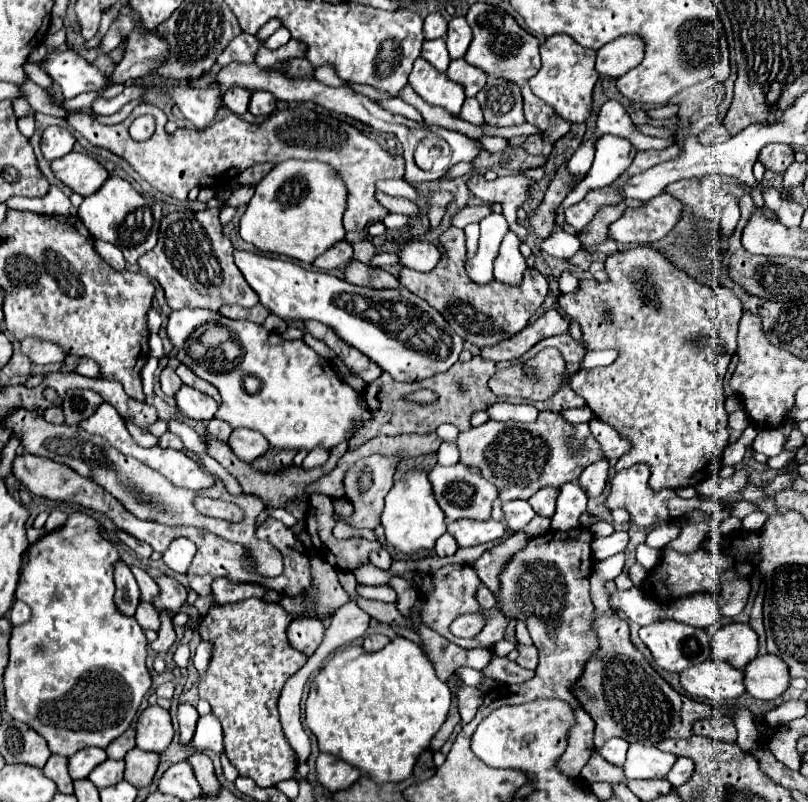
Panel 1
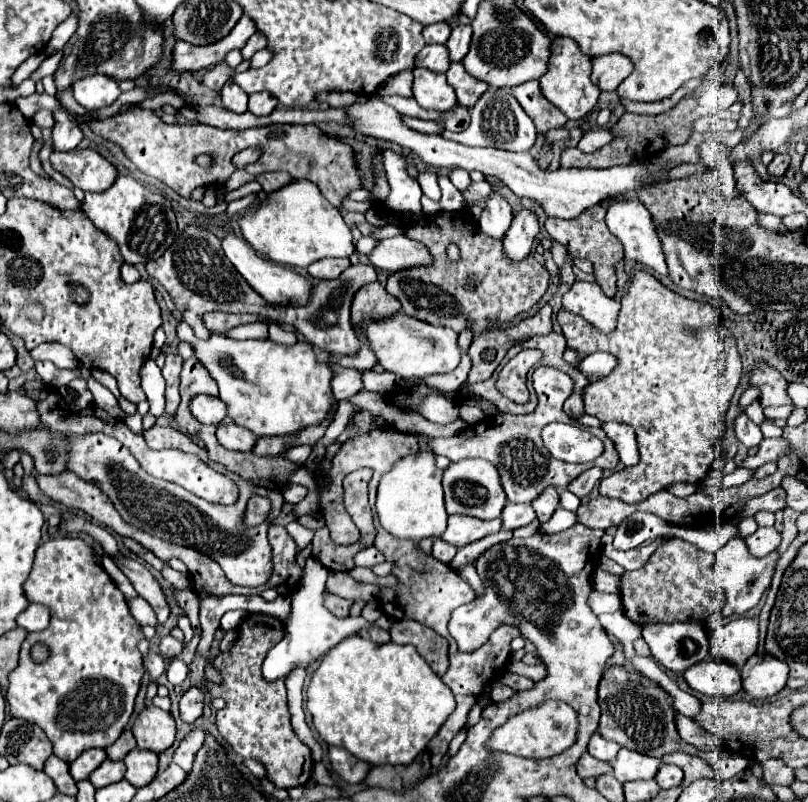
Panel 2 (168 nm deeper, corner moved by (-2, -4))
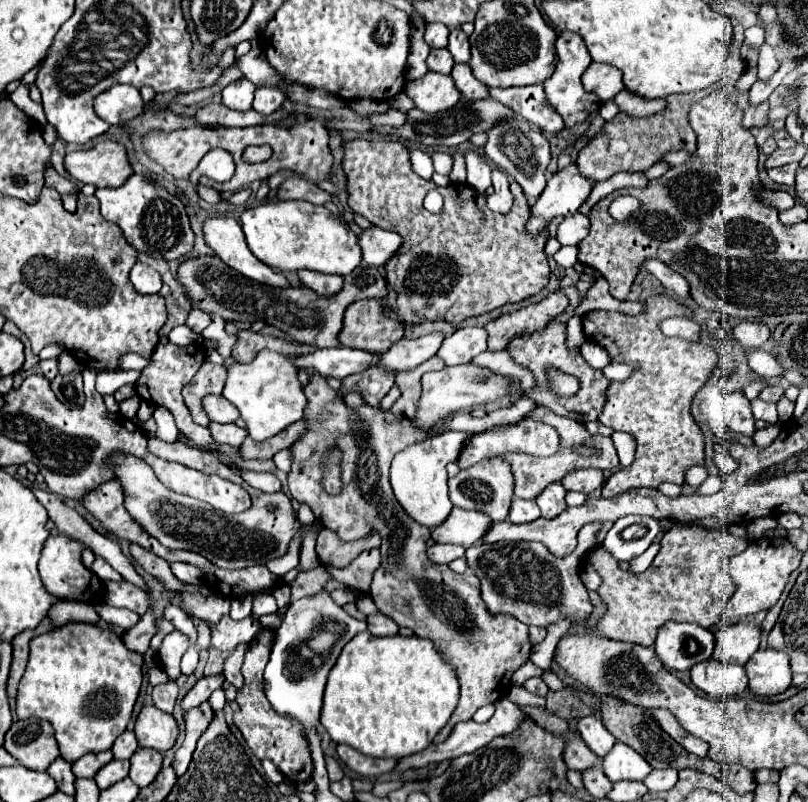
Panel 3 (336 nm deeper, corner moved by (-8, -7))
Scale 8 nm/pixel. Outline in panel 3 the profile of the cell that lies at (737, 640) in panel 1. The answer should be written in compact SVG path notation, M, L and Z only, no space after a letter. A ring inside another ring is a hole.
M749 621L717 629L713 659L721 663L745 665L751 659L751 655L759 649L759 635L761 629Z

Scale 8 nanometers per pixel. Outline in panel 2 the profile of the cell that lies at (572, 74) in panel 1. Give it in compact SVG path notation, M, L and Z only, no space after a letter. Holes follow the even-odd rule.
M553 38L551 44L551 58L549 58L549 70L545 76L541 76L541 92L543 96L557 106L569 120L581 120L585 118L597 104L599 88L589 78L591 74L591 58L585 56L577 42L573 38Z

